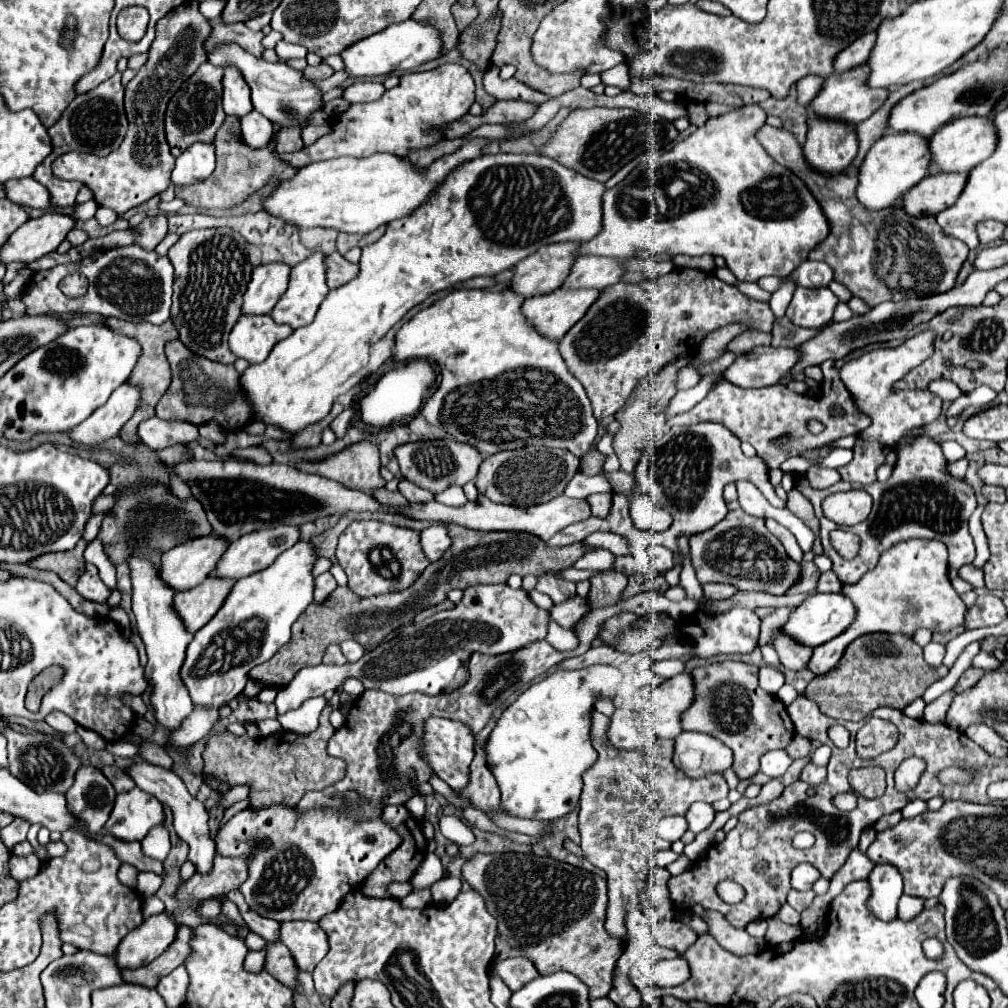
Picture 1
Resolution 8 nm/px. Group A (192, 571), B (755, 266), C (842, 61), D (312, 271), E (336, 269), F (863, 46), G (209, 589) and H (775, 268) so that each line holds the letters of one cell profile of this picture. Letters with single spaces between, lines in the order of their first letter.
A
B H
C F
D
E
G

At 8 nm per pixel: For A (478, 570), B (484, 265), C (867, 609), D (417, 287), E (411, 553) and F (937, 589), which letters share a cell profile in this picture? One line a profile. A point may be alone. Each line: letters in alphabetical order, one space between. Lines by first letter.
A
B D
C F
E

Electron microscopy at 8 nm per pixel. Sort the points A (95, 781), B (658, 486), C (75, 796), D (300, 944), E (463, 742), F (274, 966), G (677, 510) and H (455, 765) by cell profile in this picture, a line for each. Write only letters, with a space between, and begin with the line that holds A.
A C
B G
D
E H
F

